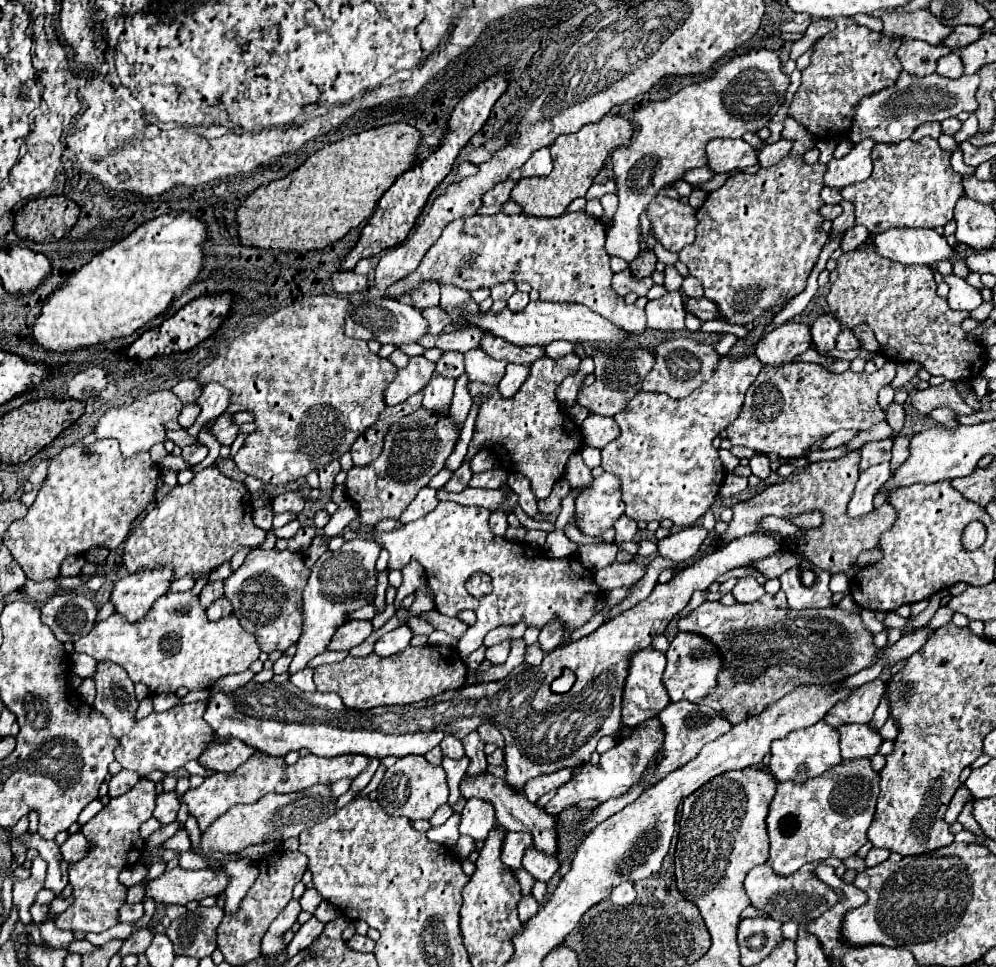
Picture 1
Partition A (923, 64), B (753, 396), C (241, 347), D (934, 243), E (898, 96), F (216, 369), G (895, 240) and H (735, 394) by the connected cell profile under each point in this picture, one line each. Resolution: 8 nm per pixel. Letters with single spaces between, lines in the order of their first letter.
A
B
C F
D G
E
H

